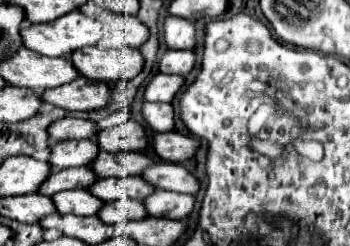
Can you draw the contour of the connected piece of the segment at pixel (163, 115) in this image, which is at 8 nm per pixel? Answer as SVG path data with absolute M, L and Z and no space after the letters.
M146 102L142 114L154 132L172 132L176 128L174 122L174 108L172 104L160 102Z

